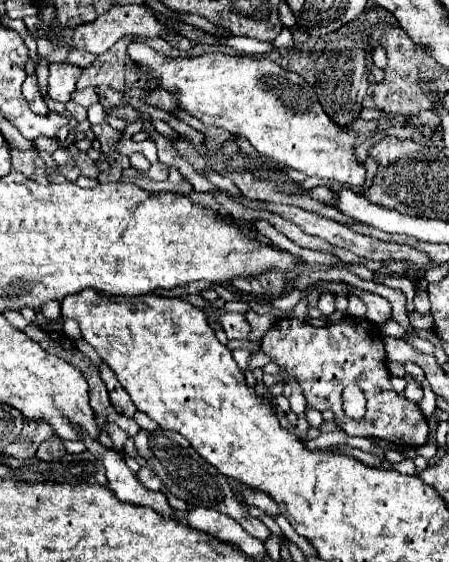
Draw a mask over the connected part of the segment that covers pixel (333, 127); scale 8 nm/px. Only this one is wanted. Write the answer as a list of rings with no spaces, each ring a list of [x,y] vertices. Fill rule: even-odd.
[[[131,41],[127,47],[127,55],[139,65],[147,67],[155,79],[161,81],[161,87],[169,91],[179,91],[179,107],[183,107],[193,117],[201,119],[207,125],[217,125],[227,129],[237,137],[245,137],[263,157],[271,157],[291,169],[297,169],[305,175],[315,175],[329,181],[339,181],[343,185],[359,187],[367,179],[367,169],[355,157],[355,131],[345,131],[337,123],[333,123],[323,111],[315,89],[297,73],[279,67],[269,59],[253,59],[253,57],[233,57],[227,53],[205,53],[201,57],[179,57],[169,59],[161,53],[153,51],[149,45],[141,41]]]

